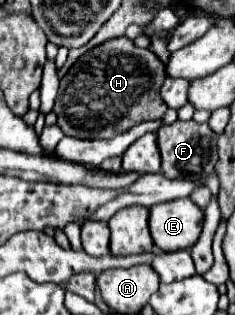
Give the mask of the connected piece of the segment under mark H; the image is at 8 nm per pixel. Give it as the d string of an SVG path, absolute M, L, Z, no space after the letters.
M121 36L115 40L109 40L87 54L83 54L73 68L61 78L59 94L55 100L53 112L57 114L57 126L63 130L65 136L73 138L111 138L119 132L127 132L135 124L141 124L145 120L161 120L161 116L167 112L167 106L163 104L159 90L165 80L165 66L163 62L147 48L137 48L129 38Z

